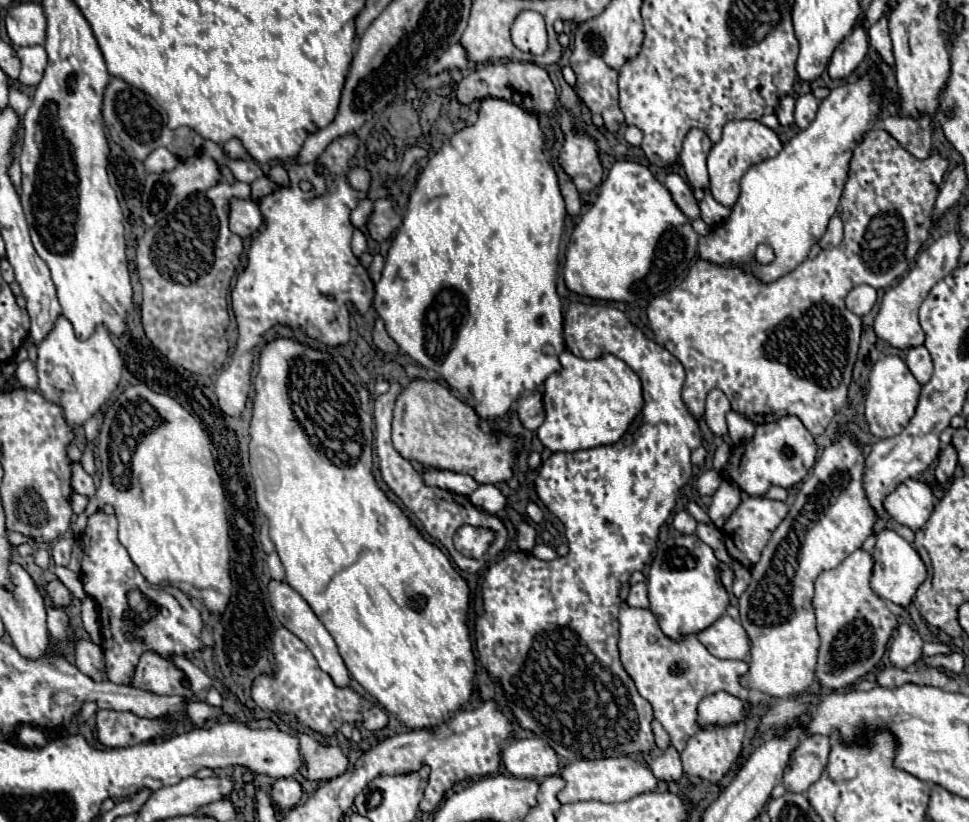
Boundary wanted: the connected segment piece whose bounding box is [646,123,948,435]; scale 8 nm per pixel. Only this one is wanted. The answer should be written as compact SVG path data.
M880 123L874 125L872 131L868 131L862 141L856 145L852 159L850 159L850 171L848 171L848 181L844 185L842 197L840 197L840 219L844 223L844 239L840 243L840 247L832 247L826 251L820 251L818 257L814 259L806 259L802 261L794 271L790 271L786 277L778 279L776 283L760 283L756 277L742 273L738 267L720 267L720 265L712 265L710 261L702 261L698 259L688 275L684 277L684 281L674 287L672 291L668 291L666 295L656 297L654 301L650 301L648 309L646 309L646 317L650 323L650 329L654 333L654 341L658 345L664 345L686 369L686 381L684 381L684 389L682 389L682 401L688 407L688 411L698 419L704 411L704 397L708 395L710 389L722 389L724 395L728 397L728 401L732 403L732 409L738 411L740 415L748 417L752 423L760 425L760 423L770 423L770 421L778 421L784 415L796 415L804 427L812 433L812 435L822 435L830 423L830 419L836 415L836 411L846 403L846 393L848 393L848 385L852 379L852 367L856 361L856 353L858 353L858 345L860 345L860 331L862 331L862 323L860 317L856 317L854 313L848 313L844 307L844 297L846 293L856 287L856 285L870 285L874 289L886 289L888 285L892 285L902 273L908 271L908 265L912 265L916 253L920 251L922 243L928 239L928 207L934 207L936 195L938 195L938 185L944 179L944 173L948 169L948 161L940 155L934 153L930 155L926 161L918 161L916 157L912 157L894 137L890 137Z

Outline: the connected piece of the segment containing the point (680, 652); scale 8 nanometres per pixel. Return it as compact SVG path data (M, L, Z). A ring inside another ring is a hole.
M622 603L618 619L618 647L622 653L622 663L634 679L638 693L654 707L656 721L662 723L662 727L668 731L670 741L678 753L684 751L688 737L700 731L700 727L696 725L696 705L700 697L724 689L726 693L744 697L744 701L748 701L748 689L744 689L738 681L740 673L748 671L748 665L744 661L728 661L710 655L694 635L682 635L678 641L666 637L650 609L634 609L628 607L628 603ZM650 635L656 637L654 643L650 643Z

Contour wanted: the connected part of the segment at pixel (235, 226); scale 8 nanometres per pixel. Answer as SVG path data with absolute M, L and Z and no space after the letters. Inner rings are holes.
M230 199L230 229L232 233L240 235L240 237L252 237L260 225L262 225L262 217L260 217L260 209L254 201L244 201L244 199Z

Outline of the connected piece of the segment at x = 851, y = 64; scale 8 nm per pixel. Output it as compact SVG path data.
M858 25L832 53L830 65L828 65L828 75L830 79L846 79L866 57L868 51L868 35L866 31Z

